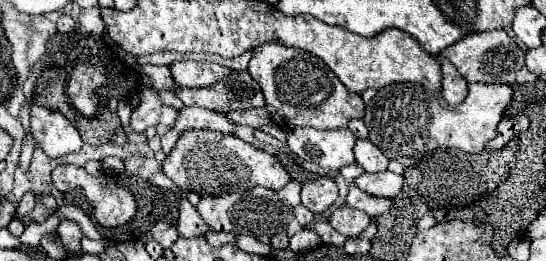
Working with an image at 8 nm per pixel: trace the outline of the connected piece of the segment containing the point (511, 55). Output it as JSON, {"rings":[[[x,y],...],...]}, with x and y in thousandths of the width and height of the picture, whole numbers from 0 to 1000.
{"rings":[[[921,107],[855,130],[844,161],[833,161],[830,176],[815,184],[808,199],[852,299],[855,314],[910,314],[910,322],[940,322],[943,284],[962,253],[962,199],[947,176],[940,146]]]}

